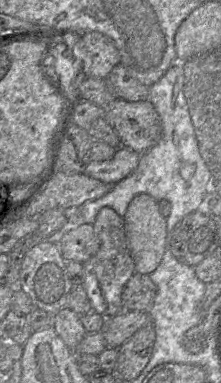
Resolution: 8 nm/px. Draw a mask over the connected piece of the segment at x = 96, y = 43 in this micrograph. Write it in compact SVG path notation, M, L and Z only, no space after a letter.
M87 32L84 34L78 34L80 41L86 47L87 50L87 62L84 62L84 73L82 73L82 62L79 63L78 81L84 80L84 77L101 78L105 79L113 68L120 63L120 54L114 45L113 41L107 36L99 32Z

